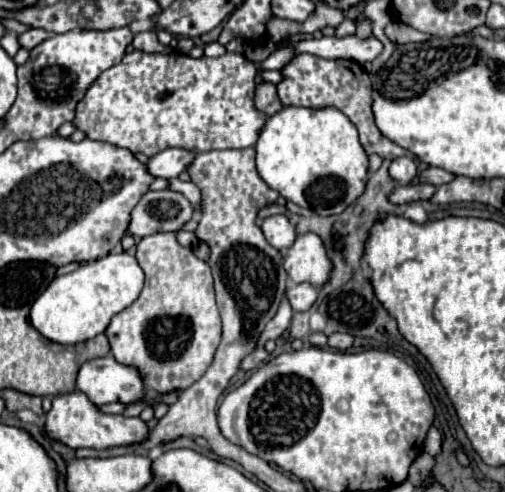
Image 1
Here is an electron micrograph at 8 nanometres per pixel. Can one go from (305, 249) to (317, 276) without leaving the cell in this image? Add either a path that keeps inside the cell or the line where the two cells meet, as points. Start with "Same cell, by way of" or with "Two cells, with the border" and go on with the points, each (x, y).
Same cell, by way of (318, 258)

